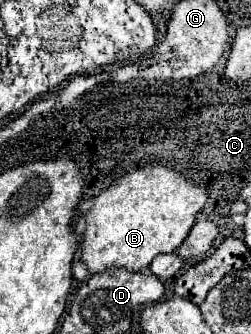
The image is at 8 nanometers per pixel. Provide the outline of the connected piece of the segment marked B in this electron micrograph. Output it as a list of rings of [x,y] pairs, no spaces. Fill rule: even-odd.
[[[163,165],[135,169],[113,181],[95,197],[93,207],[85,217],[87,225],[81,259],[91,273],[101,273],[111,267],[143,271],[153,257],[173,253],[185,241],[205,201],[207,191],[175,169]]]

